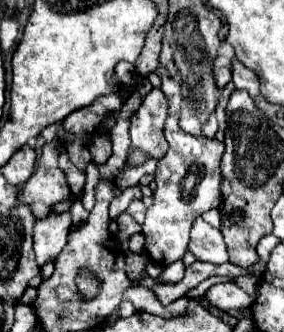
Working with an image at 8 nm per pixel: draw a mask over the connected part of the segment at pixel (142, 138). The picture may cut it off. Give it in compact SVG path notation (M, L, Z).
M159 88L151 90L135 116L131 118L131 148L137 148L151 158L163 158L165 150L169 148L165 142L165 136L161 134L161 126L165 122L167 114L167 102Z

